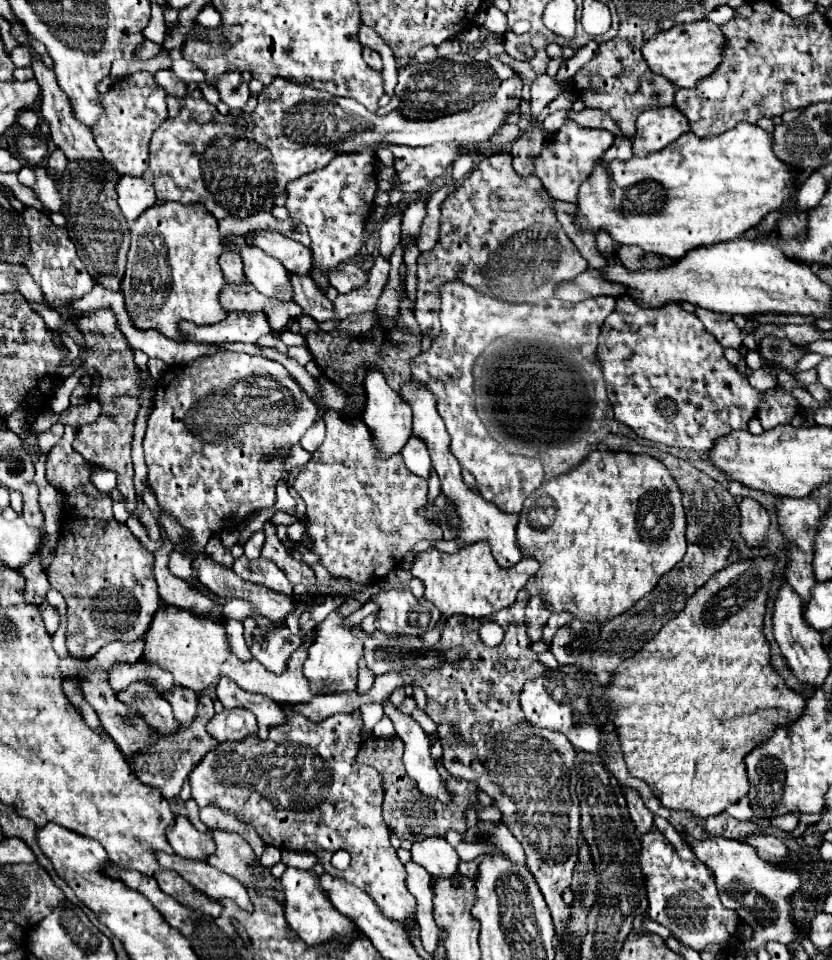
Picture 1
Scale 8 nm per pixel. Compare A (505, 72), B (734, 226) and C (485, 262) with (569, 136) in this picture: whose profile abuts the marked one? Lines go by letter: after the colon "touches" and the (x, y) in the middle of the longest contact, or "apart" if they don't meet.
A: apart
B: touches (585, 179)
C: touches (543, 186)

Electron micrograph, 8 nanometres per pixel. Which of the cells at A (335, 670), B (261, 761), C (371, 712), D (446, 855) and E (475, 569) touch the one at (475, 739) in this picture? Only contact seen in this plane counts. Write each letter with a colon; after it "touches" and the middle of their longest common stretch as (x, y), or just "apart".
A: touches (335, 693)
B: touches (320, 721)
C: touches (368, 703)
D: apart
E: touches (466, 618)

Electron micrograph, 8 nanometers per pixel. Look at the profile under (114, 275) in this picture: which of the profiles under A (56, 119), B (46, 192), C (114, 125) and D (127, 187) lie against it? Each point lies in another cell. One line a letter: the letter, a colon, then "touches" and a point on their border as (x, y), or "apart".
A: touches (86, 161)
B: touches (59, 195)
C: touches (111, 166)
D: touches (116, 188)

